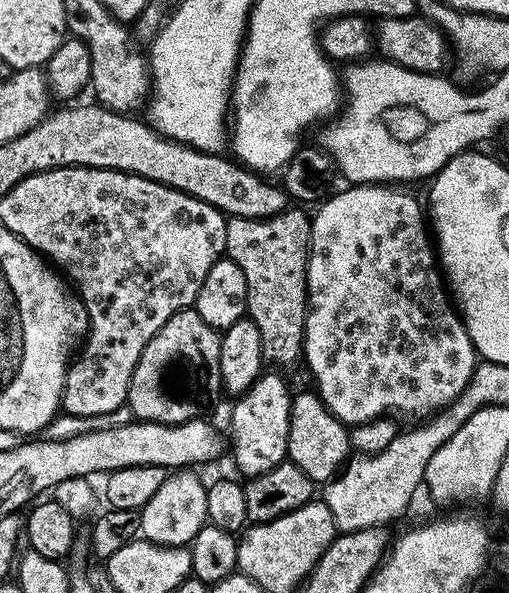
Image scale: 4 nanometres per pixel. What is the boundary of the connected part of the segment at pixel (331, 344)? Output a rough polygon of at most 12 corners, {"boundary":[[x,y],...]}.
{"boundary":[[407,189],[311,215],[304,357],[349,427],[478,355]]}

